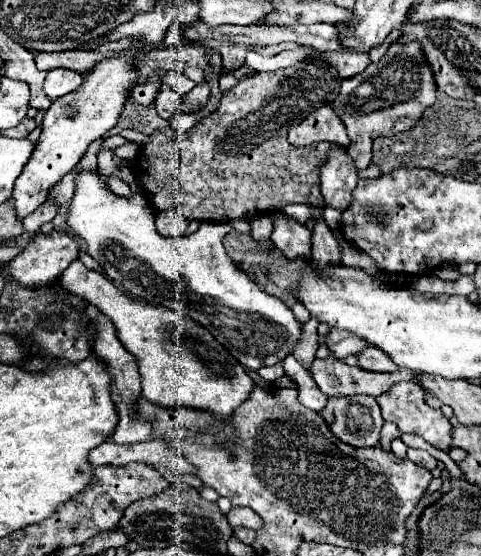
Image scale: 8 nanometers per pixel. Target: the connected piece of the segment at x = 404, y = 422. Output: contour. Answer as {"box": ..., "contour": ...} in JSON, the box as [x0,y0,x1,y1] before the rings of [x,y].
{"box":[377,381,451,451],"contour":[[[403,381],[403,383],[393,385],[383,395],[379,395],[377,403],[381,407],[383,419],[395,423],[401,433],[421,435],[431,445],[435,445],[435,447],[439,447],[443,451],[449,451],[451,449],[451,423],[439,409],[429,407],[423,397],[425,397],[425,393],[423,393],[423,389],[419,389],[419,385],[415,381]]]}

